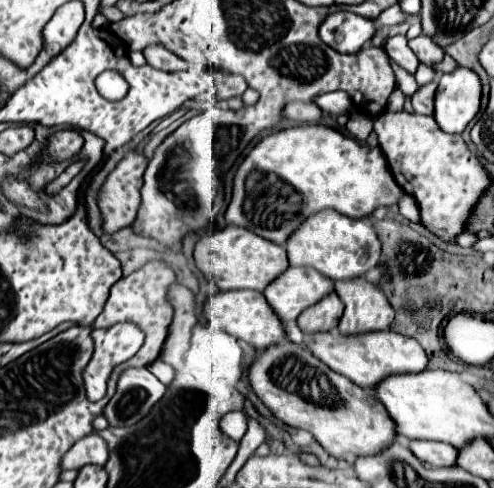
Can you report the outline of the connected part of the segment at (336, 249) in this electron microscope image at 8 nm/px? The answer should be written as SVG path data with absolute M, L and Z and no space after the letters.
M321 211L311 215L285 245L289 265L293 267L313 267L321 275L333 281L349 281L365 277L365 273L379 265L381 261L381 243L375 229L363 219L351 219L335 211Z

